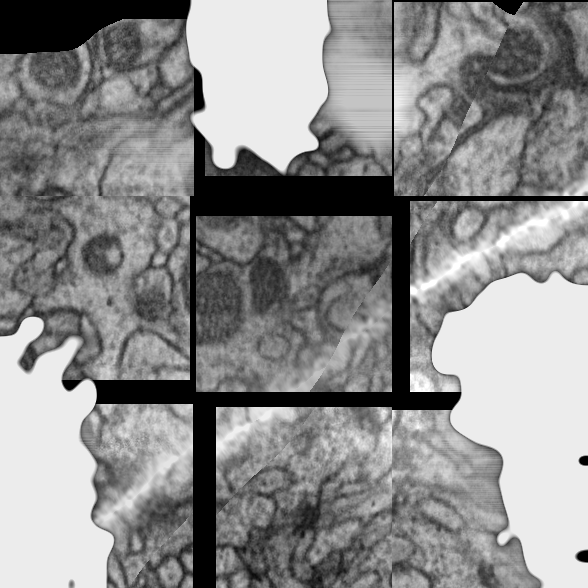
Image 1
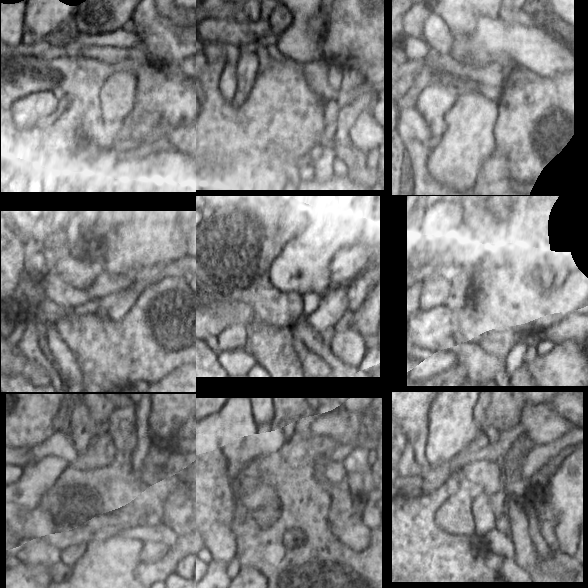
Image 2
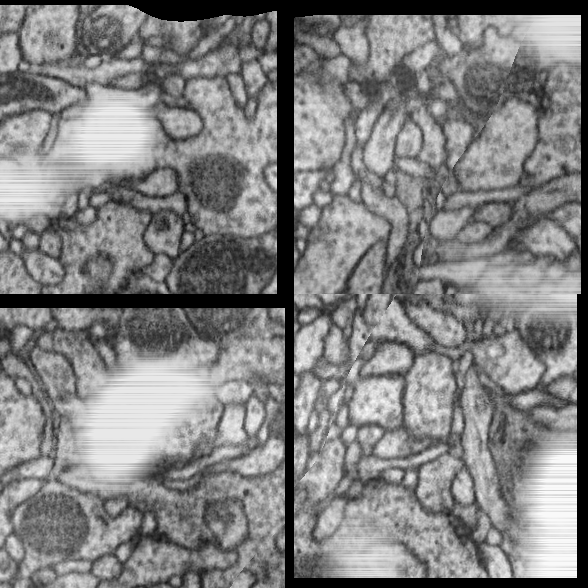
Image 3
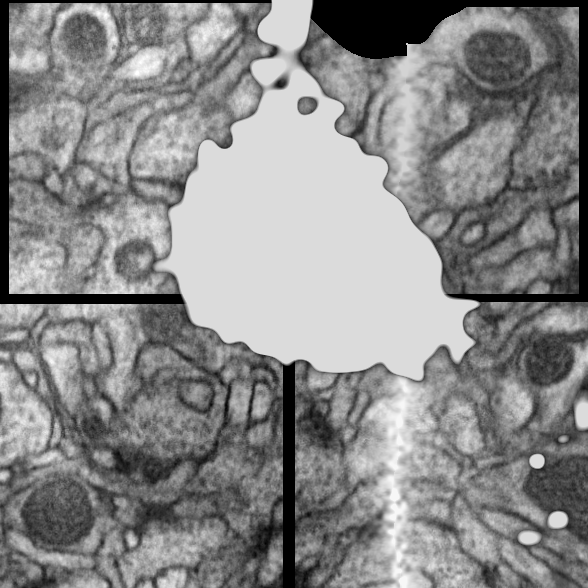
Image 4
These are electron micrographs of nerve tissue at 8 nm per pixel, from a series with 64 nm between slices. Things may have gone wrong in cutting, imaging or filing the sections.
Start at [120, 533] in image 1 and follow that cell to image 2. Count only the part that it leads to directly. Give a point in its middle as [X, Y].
[153, 552]

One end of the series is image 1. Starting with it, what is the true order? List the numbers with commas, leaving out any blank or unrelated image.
1, 4, 3, 2

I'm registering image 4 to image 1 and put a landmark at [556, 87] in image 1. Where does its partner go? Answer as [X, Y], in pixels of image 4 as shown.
[542, 93]

